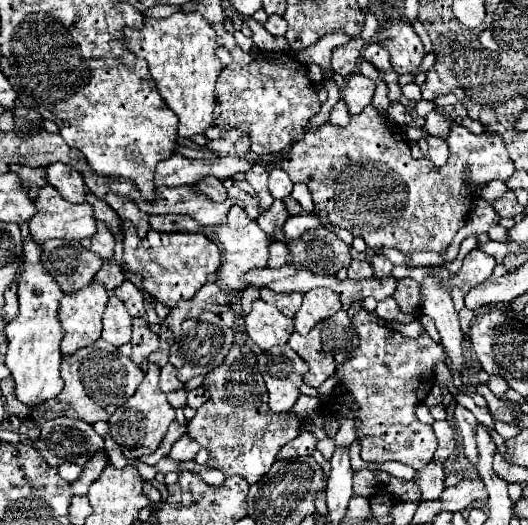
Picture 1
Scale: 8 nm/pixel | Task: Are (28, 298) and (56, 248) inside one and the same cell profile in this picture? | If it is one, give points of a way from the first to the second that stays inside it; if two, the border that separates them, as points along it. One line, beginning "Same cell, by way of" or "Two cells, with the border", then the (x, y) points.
Two cells, with the border (42, 244), (43, 267), (55, 278), (64, 294)

